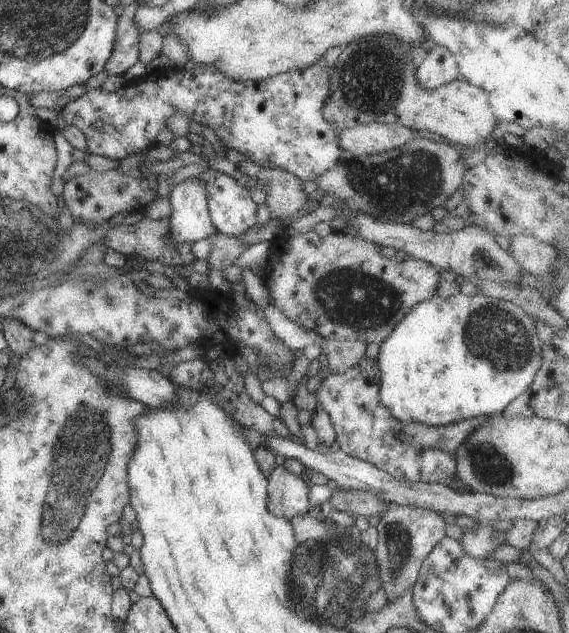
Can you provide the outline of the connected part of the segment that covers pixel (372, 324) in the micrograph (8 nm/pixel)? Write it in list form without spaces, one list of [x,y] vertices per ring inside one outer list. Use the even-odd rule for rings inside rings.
[[[314,230],[300,232],[298,237],[284,233],[271,241],[269,253],[263,280],[270,303],[278,307],[277,312],[298,324],[300,329],[317,333],[327,340],[360,340],[366,345],[380,344],[415,305],[437,294],[441,278],[441,271],[428,262],[408,255],[402,261],[398,261],[396,256],[386,258],[382,256],[380,245],[340,230],[326,237],[321,237]]]

